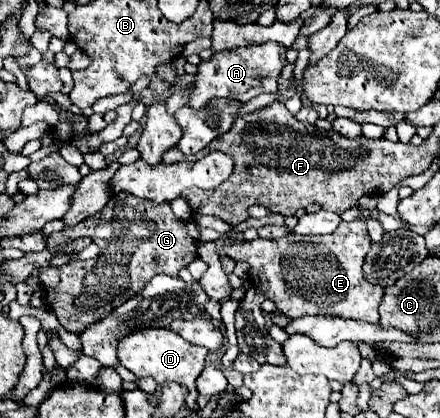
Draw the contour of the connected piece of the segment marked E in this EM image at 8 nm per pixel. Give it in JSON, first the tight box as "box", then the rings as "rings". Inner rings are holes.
{"box":[225,219,383,323],"rings":[[[365,219],[341,221],[337,231],[327,237],[315,237],[313,241],[289,243],[283,247],[283,239],[261,239],[245,245],[229,245],[225,253],[235,261],[249,263],[247,281],[259,289],[265,299],[275,301],[277,309],[287,317],[305,315],[333,315],[343,319],[363,319],[379,323],[379,301],[383,287],[373,285],[363,275],[363,261],[369,253],[371,239],[367,235]]]}

